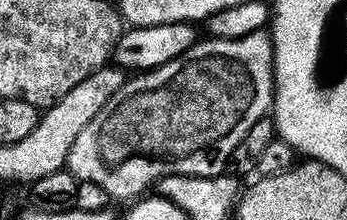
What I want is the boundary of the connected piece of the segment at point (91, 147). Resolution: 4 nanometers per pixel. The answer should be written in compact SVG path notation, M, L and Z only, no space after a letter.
M259 31L252 35L244 35L240 39L220 39L219 37L199 39L195 41L193 47L184 51L184 55L180 55L163 65L157 65L154 69L139 72L127 79L124 87L120 87L120 91L116 91L116 95L112 95L112 99L108 99L108 103L104 103L100 115L96 115L96 119L92 119L92 123L88 123L88 127L84 127L84 131L80 131L76 143L72 143L72 151L66 160L66 168L79 181L96 183L100 187L104 187L104 191L111 199L118 199L118 197L141 198L147 192L145 189L149 185L151 188L161 177L176 175L177 173L192 175L193 177L220 177L227 172L232 151L236 151L236 143L240 143L240 139L244 139L245 133L252 127L252 123L256 123L256 119L265 117L271 112L273 103L274 42L270 40L269 32Z

